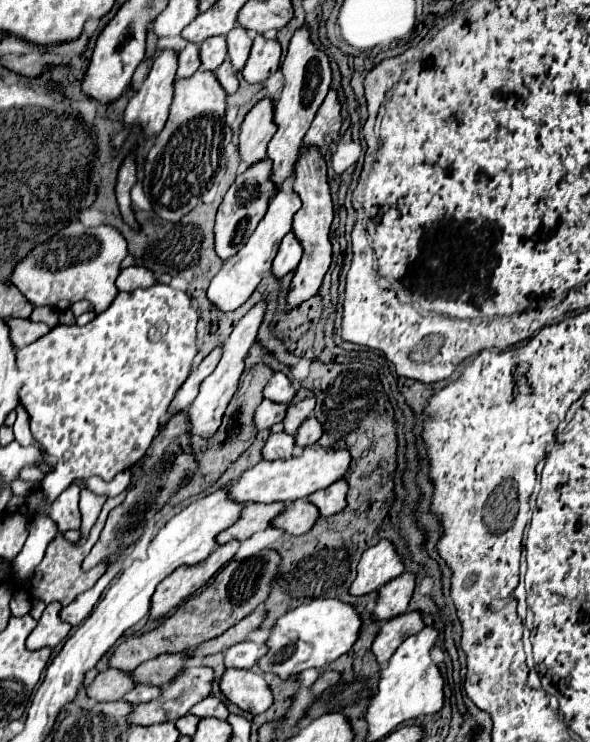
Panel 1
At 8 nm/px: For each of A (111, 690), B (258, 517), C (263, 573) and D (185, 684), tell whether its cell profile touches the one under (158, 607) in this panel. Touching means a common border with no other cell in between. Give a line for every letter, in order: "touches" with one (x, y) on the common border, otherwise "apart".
A: apart
B: touches (229, 541)
C: touches (197, 592)
D: apart

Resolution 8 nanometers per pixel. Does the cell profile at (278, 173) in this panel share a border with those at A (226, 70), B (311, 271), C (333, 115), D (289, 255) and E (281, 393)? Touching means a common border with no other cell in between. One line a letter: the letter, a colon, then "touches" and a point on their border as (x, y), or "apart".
A: apart
B: touches (296, 160)
C: touches (315, 115)
D: apart
E: apart

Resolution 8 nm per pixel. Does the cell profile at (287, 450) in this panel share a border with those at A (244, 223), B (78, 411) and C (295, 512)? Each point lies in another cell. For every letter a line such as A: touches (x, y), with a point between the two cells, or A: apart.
A: apart
B: apart
C: apart

